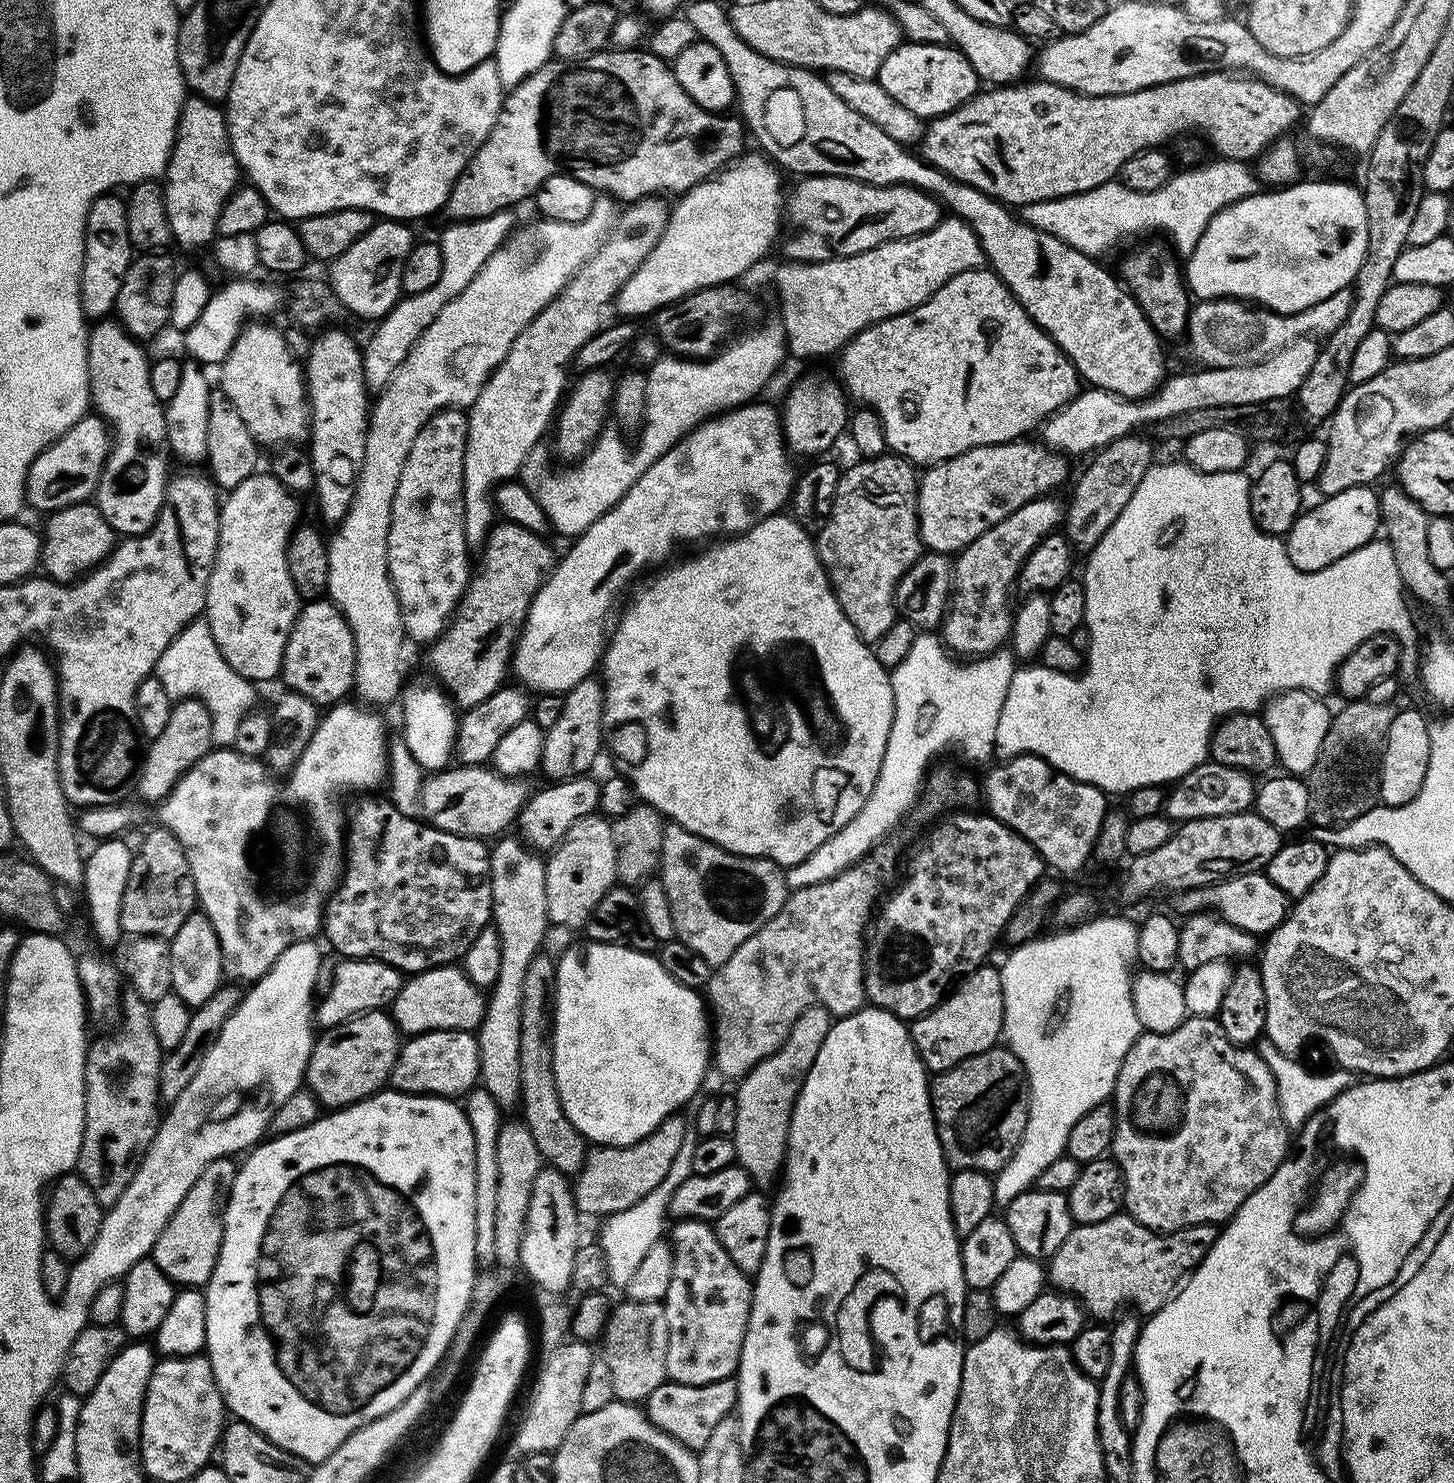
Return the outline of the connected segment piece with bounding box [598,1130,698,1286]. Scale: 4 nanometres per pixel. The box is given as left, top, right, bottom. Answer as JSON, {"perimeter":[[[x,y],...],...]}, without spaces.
{"perimeter":[[[692,1130],[683,1135],[682,1146],[679,1147],[678,1154],[670,1165],[670,1174],[666,1174],[666,1178],[662,1178],[662,1182],[658,1182],[658,1186],[654,1186],[654,1190],[650,1190],[646,1198],[642,1198],[642,1202],[630,1206],[624,1212],[614,1213],[603,1223],[605,1225],[600,1230],[598,1243],[606,1254],[608,1278],[613,1285],[626,1286],[630,1278],[634,1278],[634,1270],[638,1270],[638,1262],[642,1262],[642,1257],[650,1251],[650,1246],[654,1246],[654,1242],[658,1242],[665,1235],[664,1220],[666,1221],[668,1203],[674,1190],[678,1190],[678,1186],[682,1186],[682,1182],[686,1182],[686,1178],[692,1176],[694,1146],[697,1139],[696,1132]]]}

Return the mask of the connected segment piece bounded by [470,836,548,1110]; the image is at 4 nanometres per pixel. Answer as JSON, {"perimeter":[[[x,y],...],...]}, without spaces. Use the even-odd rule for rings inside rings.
{"perimeter":[[[503,837],[496,844],[496,857],[492,861],[492,929],[497,946],[495,976],[482,989],[482,1004],[470,1028],[478,1042],[479,1083],[501,1110],[508,1110],[519,1105],[522,1086],[522,1066],[518,1066],[518,1041],[522,1039],[522,1029],[518,1026],[519,974],[530,968],[531,960],[543,947],[541,944],[544,936],[547,937],[548,934],[546,898],[541,891],[546,864],[541,857],[526,850],[512,837]]]}

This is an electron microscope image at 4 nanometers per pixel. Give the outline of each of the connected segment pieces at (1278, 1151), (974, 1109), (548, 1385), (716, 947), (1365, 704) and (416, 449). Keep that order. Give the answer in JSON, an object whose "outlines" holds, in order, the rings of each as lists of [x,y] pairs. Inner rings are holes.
{"outlines":[[[[1189,1015],[1177,1028],[1166,1034],[1141,1031],[1118,1070],[1110,1100],[1116,1109],[1116,1129],[1110,1152],[1124,1179],[1124,1208],[1127,1215],[1133,1216],[1142,1226],[1155,1232],[1177,1232],[1199,1224],[1223,1225],[1238,1211],[1242,1202],[1246,1202],[1246,1198],[1250,1198],[1250,1194],[1258,1190],[1258,1186],[1272,1177],[1274,1170],[1278,1170],[1278,1166],[1282,1166],[1284,1159],[1290,1155],[1290,1129],[1282,1118],[1278,1090],[1274,1074],[1270,1074],[1270,1066],[1266,1066],[1259,1052],[1232,1042],[1216,1016]]],[[[997,1046],[966,1058],[950,1070],[935,1073],[931,1077],[928,1093],[932,1099],[936,1133],[949,1169],[969,1168],[995,1174],[1002,1166],[1006,1166],[1026,1130],[1028,1117],[1028,1075],[1024,1073],[1022,1062],[1013,1054],[1011,1048]]],[[[575,1338],[560,1343],[550,1354],[542,1356],[540,1369],[536,1372],[536,1381],[532,1384],[532,1397],[528,1400],[528,1409],[516,1428],[516,1448],[520,1454],[530,1452],[555,1453],[566,1438],[570,1426],[582,1415],[582,1389],[586,1387],[586,1378],[594,1359],[593,1345]]],[[[671,822],[665,823],[662,834],[662,854],[658,879],[664,885],[666,898],[670,902],[670,914],[674,914],[676,939],[681,940],[698,958],[702,958],[709,966],[719,966],[726,963],[730,954],[746,942],[770,918],[782,910],[788,900],[790,889],[784,881],[785,869],[767,860],[764,856],[738,856],[735,852],[727,852],[717,844],[711,844],[701,836],[695,836],[690,830]]],[[[1366,698],[1343,706],[1340,713],[1333,715],[1318,756],[1306,773],[1310,816],[1324,830],[1346,825],[1380,804],[1380,761],[1384,758],[1390,722],[1394,722],[1398,711],[1395,703],[1375,704]]],[[[445,398],[435,405],[430,418],[423,423],[411,443],[410,454],[402,470],[402,482],[398,486],[393,505],[393,521],[390,522],[391,569],[401,594],[401,601],[407,608],[405,635],[423,646],[435,642],[448,628],[448,614],[445,608],[463,576],[463,533],[468,526],[463,520],[461,457],[462,407]]]]}

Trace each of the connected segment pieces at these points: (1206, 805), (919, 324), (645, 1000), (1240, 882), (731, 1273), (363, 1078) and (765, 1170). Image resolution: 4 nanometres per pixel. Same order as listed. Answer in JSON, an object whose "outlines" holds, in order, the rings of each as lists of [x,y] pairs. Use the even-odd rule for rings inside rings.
{"outlines":[[[[1205,762],[1196,767],[1192,772],[1187,772],[1180,777],[1173,792],[1167,793],[1163,811],[1169,820],[1183,822],[1197,820],[1207,816],[1221,816],[1234,812],[1247,812],[1253,807],[1257,785],[1245,769],[1234,764],[1218,764]]],[[[987,267],[971,268],[962,274],[954,274],[929,300],[922,302],[909,312],[903,312],[870,325],[858,333],[853,340],[843,345],[844,368],[856,379],[860,392],[867,403],[875,407],[884,426],[884,443],[895,455],[907,458],[913,465],[931,466],[939,461],[948,460],[951,456],[962,454],[971,448],[987,444],[1011,444],[1019,441],[1027,432],[1041,427],[1048,417],[1056,415],[1062,408],[1067,408],[1082,391],[1082,377],[1068,355],[1054,343],[1044,329],[1037,326],[1028,311],[1016,301],[1016,296],[1004,284],[995,272]]],[[[585,934],[582,936],[569,936],[559,941],[556,952],[551,953],[552,961],[546,969],[546,983],[548,986],[548,1025],[552,1031],[552,1061],[554,1062],[554,1078],[558,1086],[558,1094],[562,1098],[562,1106],[566,1110],[566,1118],[570,1118],[570,1122],[574,1122],[574,1126],[584,1135],[585,1141],[591,1142],[593,1145],[599,1146],[609,1144],[610,1146],[630,1146],[634,1142],[638,1142],[642,1138],[646,1138],[646,1134],[650,1134],[667,1116],[679,1113],[683,1104],[687,1105],[692,1097],[697,1095],[702,1082],[702,1074],[710,1066],[710,1020],[706,1015],[706,1004],[702,999],[701,993],[695,988],[687,988],[678,982],[674,982],[674,978],[670,978],[670,974],[666,974],[666,970],[662,970],[659,959],[655,955],[646,952],[635,952],[632,948],[615,948],[609,944],[603,944],[597,940],[593,940],[591,936]]],[[[1244,870],[1239,874],[1229,875],[1221,879],[1220,884],[1189,888],[1181,891],[1180,908],[1184,914],[1200,914],[1203,908],[1217,908],[1225,916],[1227,923],[1233,929],[1241,928],[1244,932],[1261,932],[1267,934],[1284,921],[1284,917],[1290,908],[1289,897],[1285,896],[1278,886],[1274,886],[1267,875],[1260,870]]],[[[676,1220],[670,1228],[670,1243],[674,1250],[674,1278],[670,1278],[670,1286],[666,1290],[663,1298],[664,1313],[666,1314],[666,1334],[668,1341],[666,1342],[666,1370],[668,1371],[668,1380],[673,1384],[689,1384],[690,1386],[702,1386],[710,1382],[718,1382],[719,1380],[729,1379],[740,1366],[740,1355],[742,1354],[742,1342],[746,1338],[746,1326],[750,1318],[750,1310],[752,1309],[752,1285],[753,1281],[745,1272],[740,1272],[738,1266],[734,1262],[734,1258],[730,1258],[730,1254],[726,1254],[726,1250],[720,1242],[716,1229],[709,1221],[706,1220]]],[[[363,1019],[351,1020],[334,1026],[329,1032],[321,1032],[315,1037],[312,1045],[312,1057],[304,1071],[303,1083],[306,1085],[307,1091],[312,1093],[312,1097],[320,1103],[321,1109],[349,1108],[367,1096],[375,1096],[389,1083],[392,1067],[400,1053],[401,1033],[395,1032],[393,1027],[381,1022],[364,1023]]],[[[819,1006],[807,1008],[794,1022],[786,1042],[782,1042],[770,1058],[762,1058],[762,1062],[735,1085],[738,1122],[734,1122],[731,1138],[736,1163],[748,1171],[748,1177],[757,1189],[768,1190],[772,1183],[775,1185],[781,1179],[788,1155],[792,1111],[810,1074],[810,1066],[814,1066],[814,1058],[818,1058],[818,1050],[822,1050],[822,1042],[826,1042],[826,1034],[830,1034],[833,1023],[833,1017],[826,1009]]]]}

